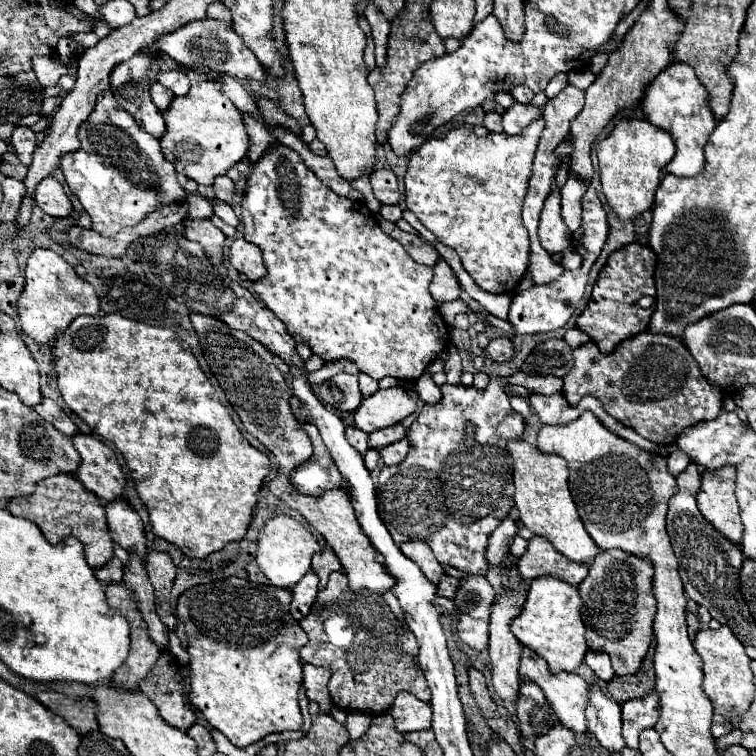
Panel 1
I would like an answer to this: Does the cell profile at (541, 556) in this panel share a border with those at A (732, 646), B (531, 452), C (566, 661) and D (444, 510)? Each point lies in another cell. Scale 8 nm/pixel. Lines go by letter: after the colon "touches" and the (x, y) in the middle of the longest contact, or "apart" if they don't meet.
A: apart
B: touches (561, 552)
C: touches (554, 576)
D: apart

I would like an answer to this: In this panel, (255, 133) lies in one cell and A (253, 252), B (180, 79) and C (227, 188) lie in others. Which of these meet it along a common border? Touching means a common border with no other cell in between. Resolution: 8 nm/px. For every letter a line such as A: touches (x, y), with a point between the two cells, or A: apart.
A: apart
B: apart
C: apart

